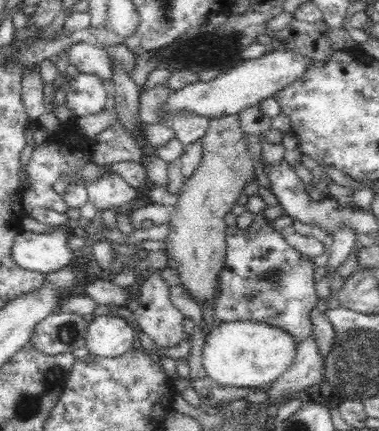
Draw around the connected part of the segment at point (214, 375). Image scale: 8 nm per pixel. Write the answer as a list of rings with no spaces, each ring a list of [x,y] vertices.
[[[217,321],[204,338],[202,364],[207,377],[221,386],[256,388],[271,384],[295,360],[298,344],[291,335],[255,322]]]

